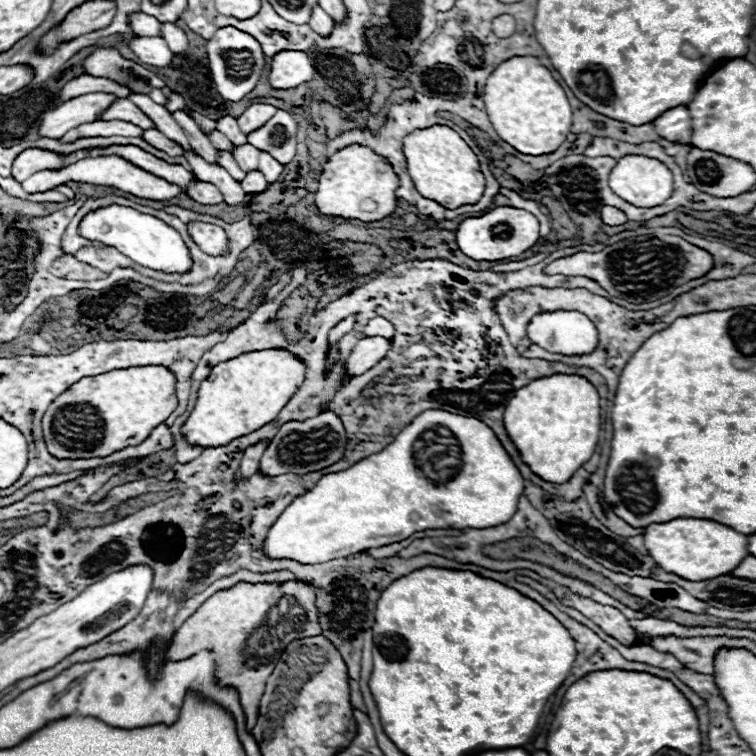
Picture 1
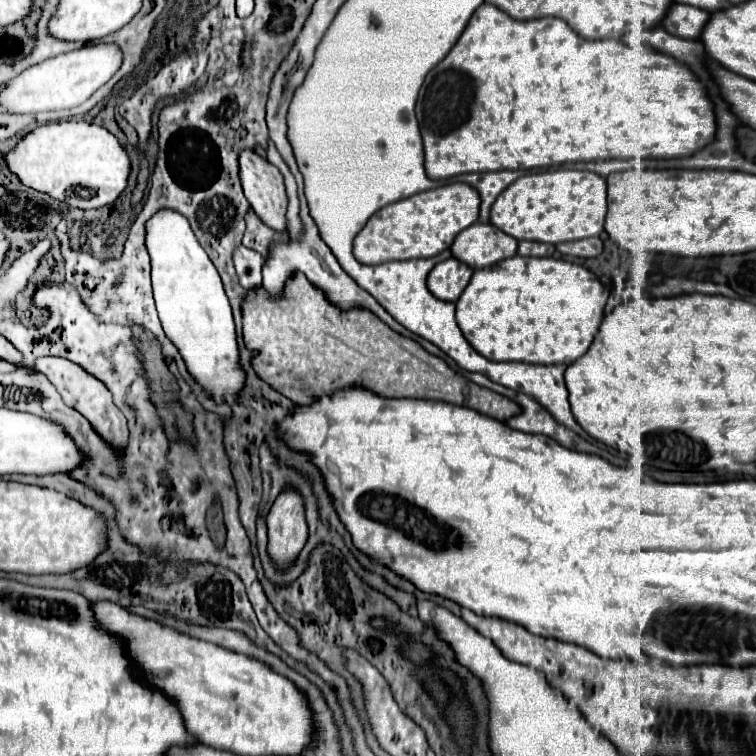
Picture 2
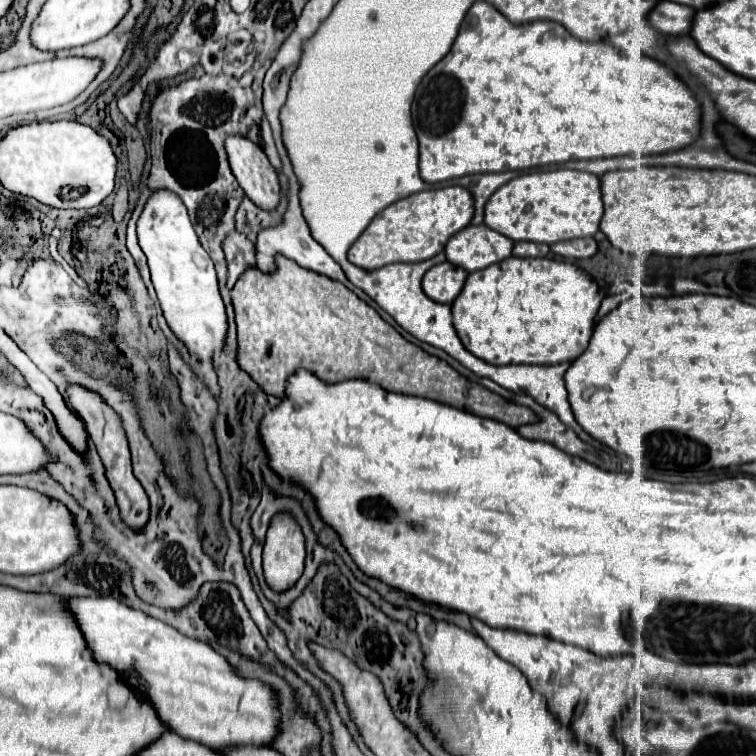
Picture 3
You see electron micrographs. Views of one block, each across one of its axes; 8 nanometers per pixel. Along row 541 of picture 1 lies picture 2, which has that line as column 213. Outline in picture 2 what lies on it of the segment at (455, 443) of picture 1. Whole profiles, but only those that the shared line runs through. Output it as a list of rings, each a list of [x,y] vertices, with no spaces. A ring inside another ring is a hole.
[[[160,210],[146,222],[146,246],[152,258],[152,288],[168,340],[178,348],[190,376],[218,402],[234,402],[246,384],[240,364],[236,326],[222,280],[184,216]]]

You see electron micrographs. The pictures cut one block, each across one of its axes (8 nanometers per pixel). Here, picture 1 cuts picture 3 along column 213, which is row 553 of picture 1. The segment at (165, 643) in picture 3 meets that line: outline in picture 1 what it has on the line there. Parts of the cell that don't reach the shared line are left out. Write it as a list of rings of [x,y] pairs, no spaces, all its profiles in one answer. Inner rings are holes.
[[[676,518],[664,524],[650,524],[644,528],[644,546],[656,566],[692,582],[730,574],[748,556],[748,536],[718,522],[698,518]]]

